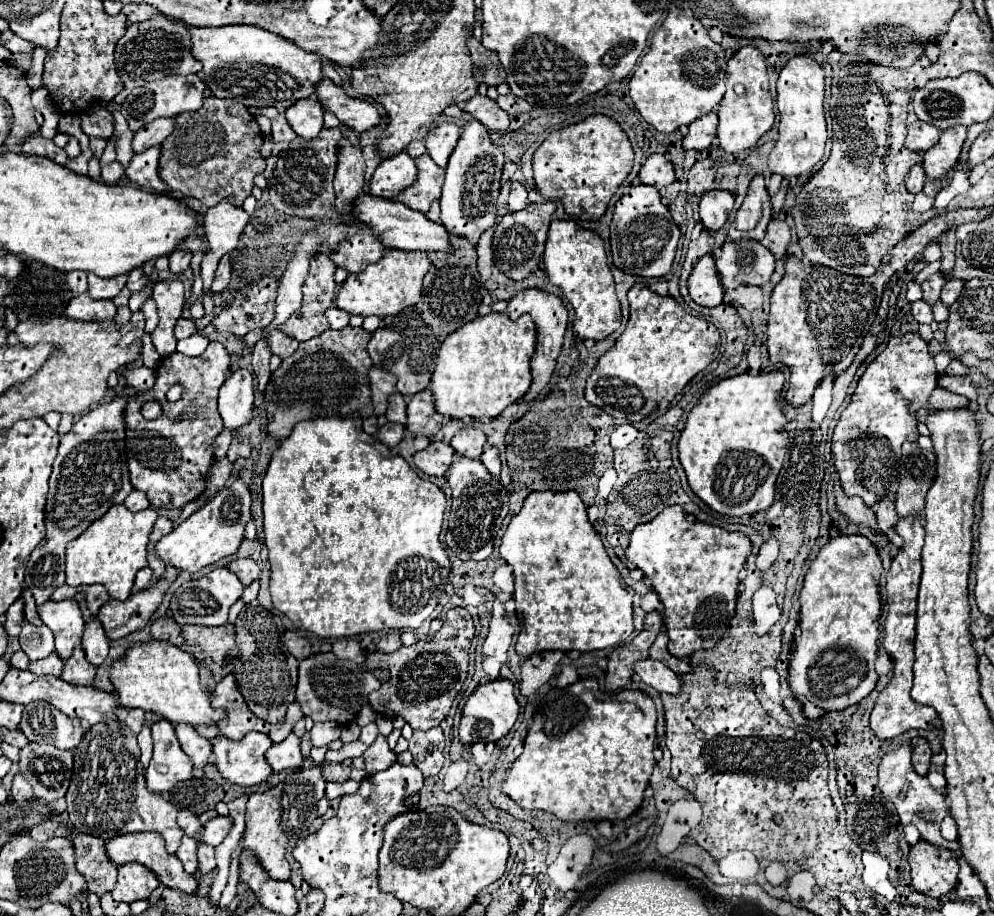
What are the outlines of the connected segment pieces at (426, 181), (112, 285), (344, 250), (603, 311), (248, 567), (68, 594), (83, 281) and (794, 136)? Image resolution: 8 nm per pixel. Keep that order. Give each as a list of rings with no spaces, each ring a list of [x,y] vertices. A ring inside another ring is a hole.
[[[421,155],[415,159],[417,169],[419,169],[419,177],[417,183],[411,185],[409,189],[405,189],[399,195],[399,203],[417,209],[421,213],[427,213],[431,203],[435,199],[441,197],[441,187],[443,187],[443,179],[445,179],[445,169],[441,169],[439,165],[435,165],[435,161],[429,155]]]
[[[89,273],[89,291],[95,299],[113,299],[127,283],[127,273],[119,277],[97,277],[95,273]]]
[[[363,225],[357,235],[343,239],[329,257],[335,267],[341,267],[349,273],[361,273],[369,263],[379,261],[383,251],[385,247],[379,243],[379,239]]]
[[[553,219],[543,253],[543,265],[551,285],[559,287],[575,309],[573,331],[581,339],[607,339],[621,325],[621,307],[615,295],[615,281],[607,265],[601,237],[595,231],[581,229],[575,221]]]
[[[235,559],[229,569],[239,577],[239,581],[247,587],[261,577],[261,569],[253,559]]]
[[[61,585],[61,587],[55,589],[55,593],[51,595],[51,599],[53,599],[53,601],[63,601],[63,599],[71,599],[71,597],[75,597],[77,593],[79,593],[79,589],[69,587],[69,585]]]
[[[73,271],[67,275],[67,283],[73,295],[81,295],[87,291],[87,273],[83,271]]]
[[[793,57],[781,69],[777,79],[777,109],[779,109],[779,139],[769,155],[771,173],[783,177],[799,177],[809,173],[823,157],[827,141],[827,123],[823,113],[823,67],[809,57]]]

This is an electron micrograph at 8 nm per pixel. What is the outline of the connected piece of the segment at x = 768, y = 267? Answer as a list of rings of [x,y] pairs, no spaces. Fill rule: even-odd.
[[[727,239],[717,257],[717,271],[725,289],[765,285],[775,271],[775,257],[755,239]]]

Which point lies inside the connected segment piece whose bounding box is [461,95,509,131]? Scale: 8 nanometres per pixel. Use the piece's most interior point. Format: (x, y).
(483, 109)

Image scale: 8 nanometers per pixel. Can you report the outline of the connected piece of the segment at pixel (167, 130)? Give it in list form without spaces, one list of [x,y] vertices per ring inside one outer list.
[[[161,117],[147,123],[147,127],[139,129],[139,133],[135,133],[133,137],[135,153],[143,153],[149,147],[161,145],[173,133],[173,129],[175,129],[175,117]]]

